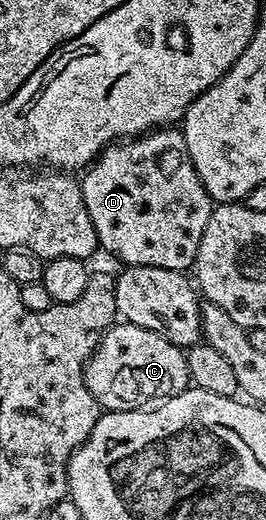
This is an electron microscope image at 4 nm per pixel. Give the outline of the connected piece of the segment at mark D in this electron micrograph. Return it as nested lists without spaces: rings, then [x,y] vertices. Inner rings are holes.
[[[178,127],[156,128],[104,148],[82,173],[81,187],[85,210],[89,210],[93,230],[97,230],[99,248],[116,256],[120,265],[161,266],[161,270],[182,273],[194,265],[197,246],[201,246],[201,234],[205,234],[205,222],[209,222],[211,217],[213,201],[189,158],[185,138]]]

